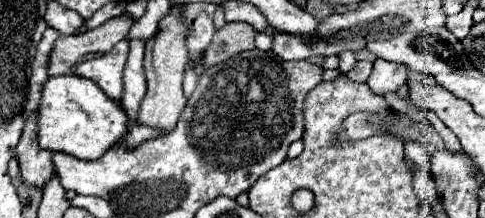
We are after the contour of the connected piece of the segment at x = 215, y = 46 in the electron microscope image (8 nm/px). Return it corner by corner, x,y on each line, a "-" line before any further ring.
225,23
215,31
209,47
203,53
203,67
213,67
229,57
255,47
255,29
245,23

